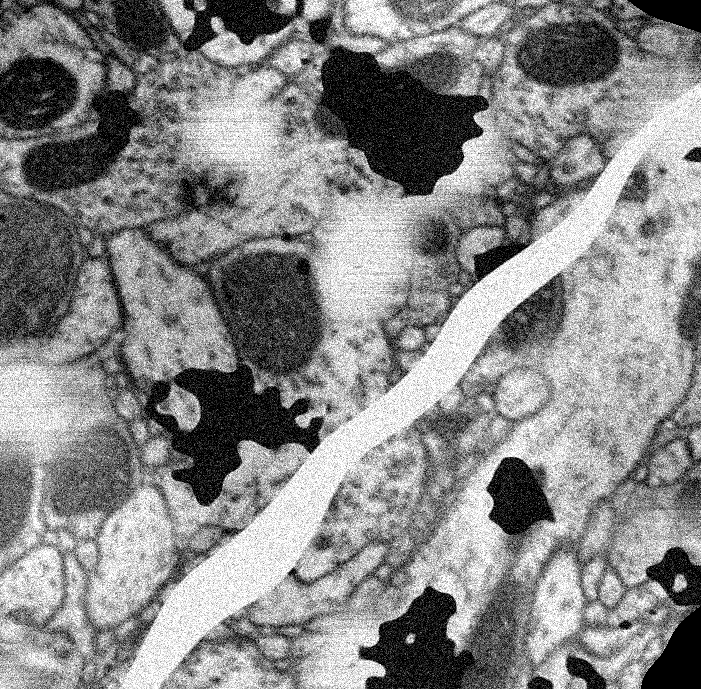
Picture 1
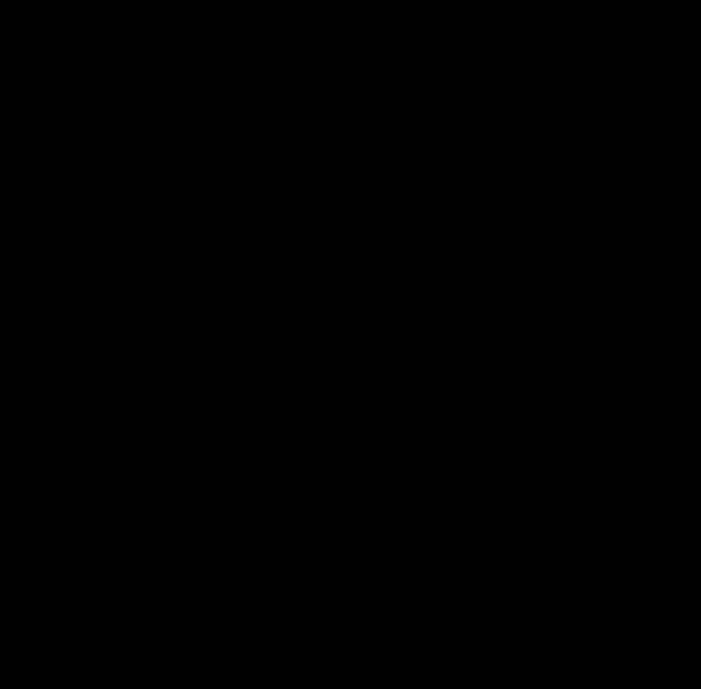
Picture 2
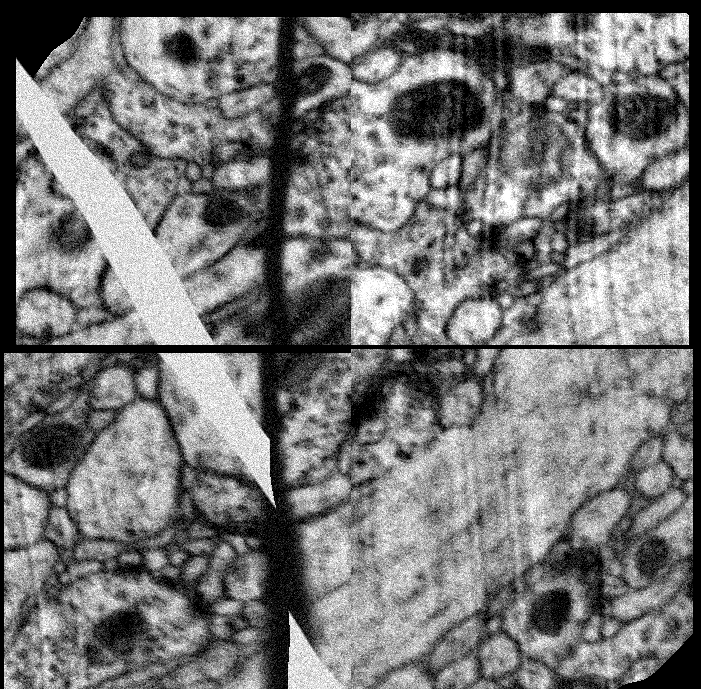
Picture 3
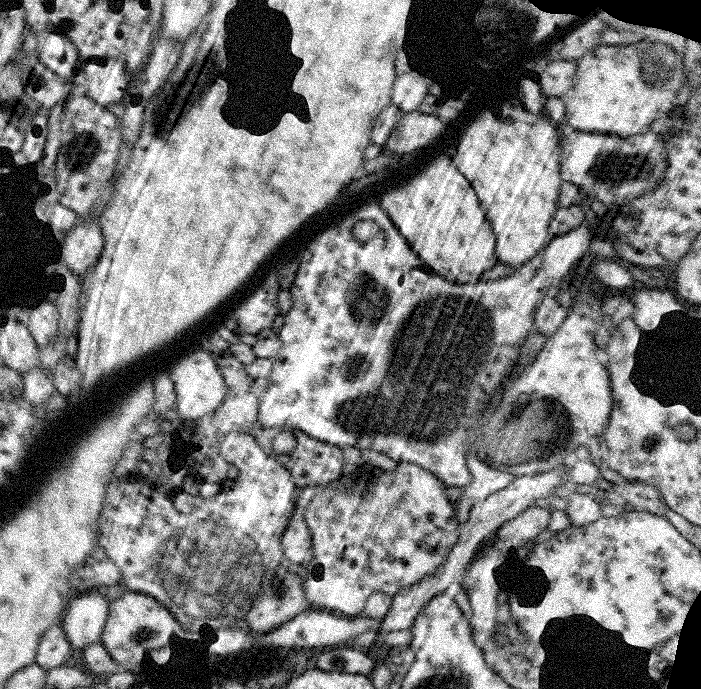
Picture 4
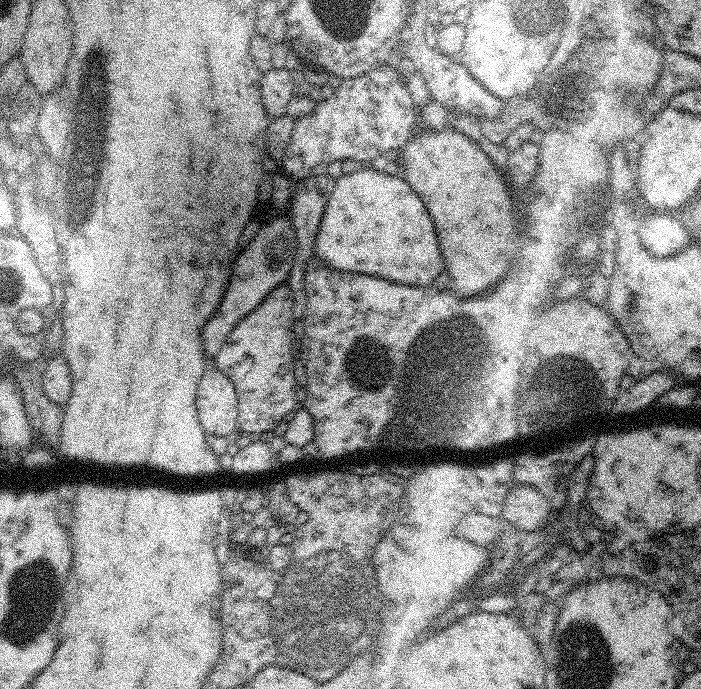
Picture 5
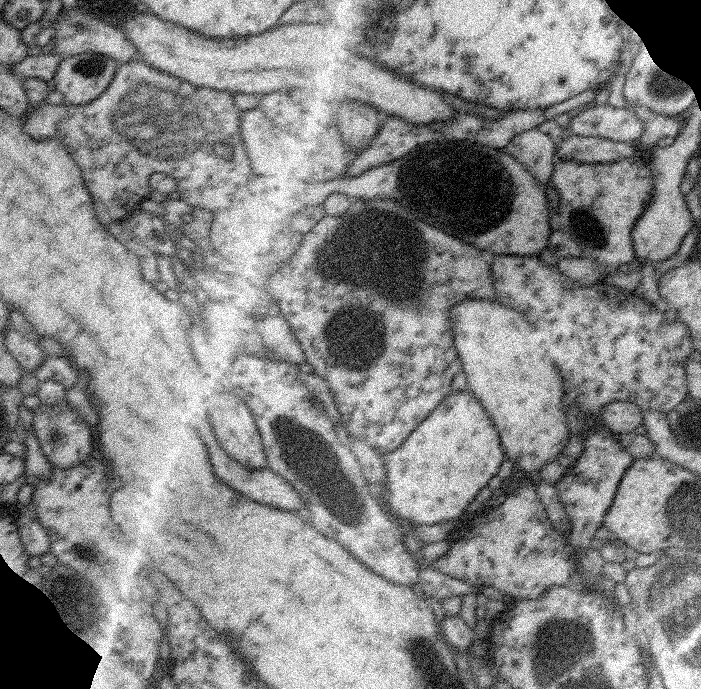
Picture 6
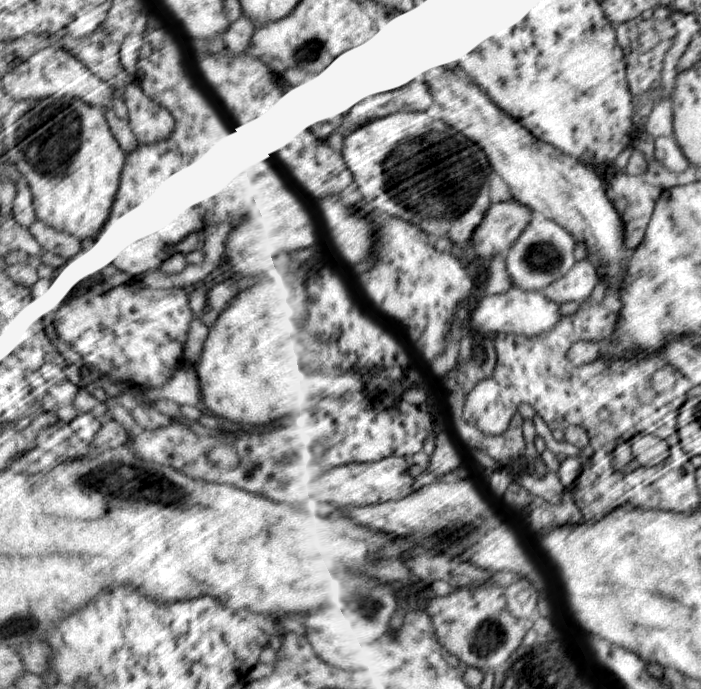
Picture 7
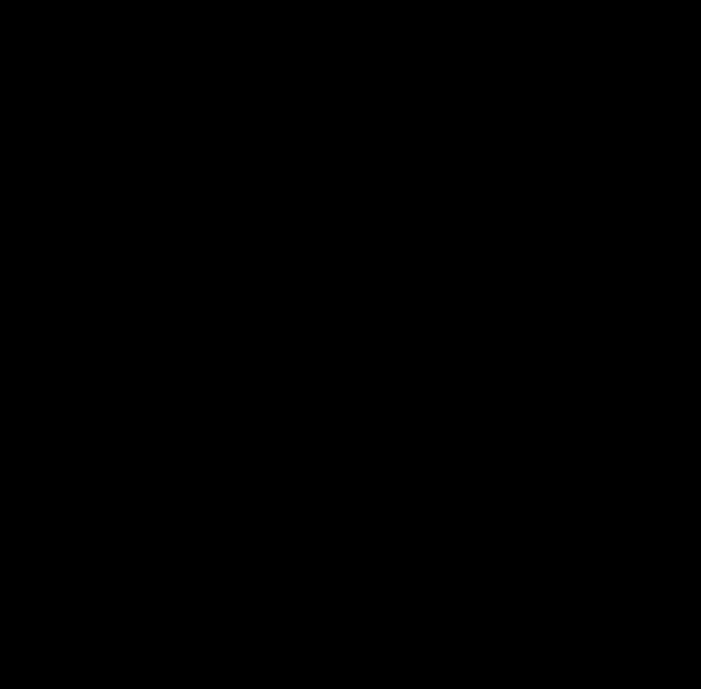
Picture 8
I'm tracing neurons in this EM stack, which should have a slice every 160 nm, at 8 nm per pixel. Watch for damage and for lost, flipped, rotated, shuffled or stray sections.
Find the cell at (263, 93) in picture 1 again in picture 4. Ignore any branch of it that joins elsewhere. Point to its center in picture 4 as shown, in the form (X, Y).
(483, 579)

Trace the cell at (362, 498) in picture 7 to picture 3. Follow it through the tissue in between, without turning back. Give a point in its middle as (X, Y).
(462, 404)

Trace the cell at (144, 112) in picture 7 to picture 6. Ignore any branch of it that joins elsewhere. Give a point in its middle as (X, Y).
(619, 417)

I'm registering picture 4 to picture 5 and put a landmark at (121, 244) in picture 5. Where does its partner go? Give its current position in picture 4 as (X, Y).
(205, 150)

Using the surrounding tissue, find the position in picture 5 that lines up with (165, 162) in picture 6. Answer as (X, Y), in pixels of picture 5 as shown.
(297, 578)

